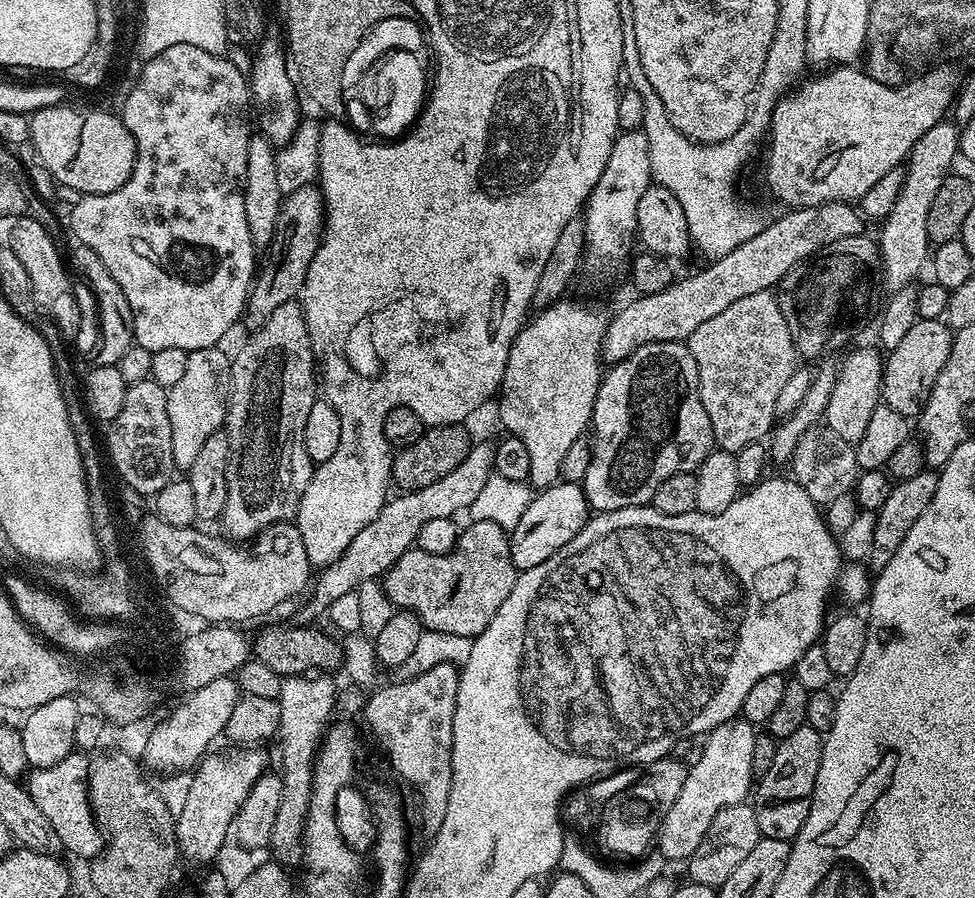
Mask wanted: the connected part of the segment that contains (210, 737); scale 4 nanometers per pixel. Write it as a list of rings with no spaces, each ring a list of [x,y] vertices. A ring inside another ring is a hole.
[[[232,676],[214,678],[214,682],[189,691],[187,695],[152,733],[147,733],[143,741],[142,760],[149,773],[171,774],[195,769],[215,745],[212,743],[221,739],[226,722],[233,719],[238,711],[236,703],[242,700],[241,690]]]

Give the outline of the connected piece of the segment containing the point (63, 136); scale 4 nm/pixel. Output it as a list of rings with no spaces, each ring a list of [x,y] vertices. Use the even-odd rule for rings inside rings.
[[[69,106],[39,109],[30,116],[32,125],[31,147],[36,149],[46,170],[50,170],[57,185],[73,188],[76,194],[113,192],[130,178],[136,161],[136,143],[123,119],[112,112],[75,112]]]

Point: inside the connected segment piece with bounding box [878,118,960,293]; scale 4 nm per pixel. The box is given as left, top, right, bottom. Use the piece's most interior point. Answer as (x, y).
(904, 247)

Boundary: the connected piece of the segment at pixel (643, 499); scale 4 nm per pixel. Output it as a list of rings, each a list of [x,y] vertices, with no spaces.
[[[675,340],[674,342],[647,344],[638,350],[634,350],[634,354],[630,354],[629,359],[619,360],[617,364],[611,365],[603,373],[598,386],[596,401],[594,402],[594,410],[592,411],[590,443],[592,446],[592,457],[590,458],[590,466],[586,466],[586,478],[582,481],[582,487],[588,499],[589,509],[593,513],[613,512],[623,508],[639,508],[647,505],[651,501],[654,490],[658,490],[658,486],[662,486],[662,482],[666,482],[666,478],[670,478],[670,474],[697,471],[703,460],[712,453],[714,441],[710,417],[706,414],[706,406],[702,406],[702,398],[698,394],[698,366],[690,354],[687,343]]]

